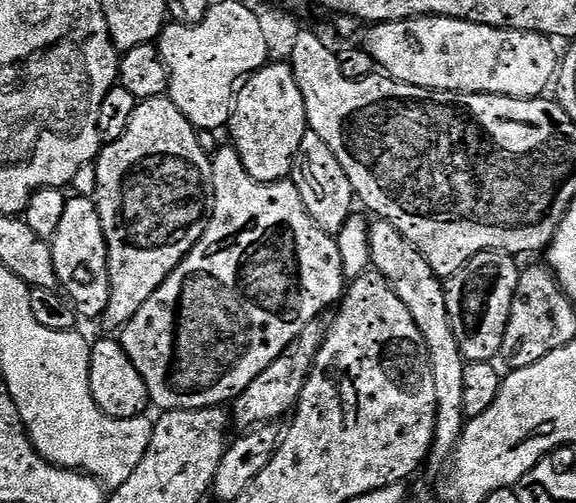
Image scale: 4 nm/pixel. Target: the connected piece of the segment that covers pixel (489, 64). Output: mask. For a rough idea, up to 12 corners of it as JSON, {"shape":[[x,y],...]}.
{"shape":[[442,16],[374,24],[392,80],[531,100],[552,39]]}

